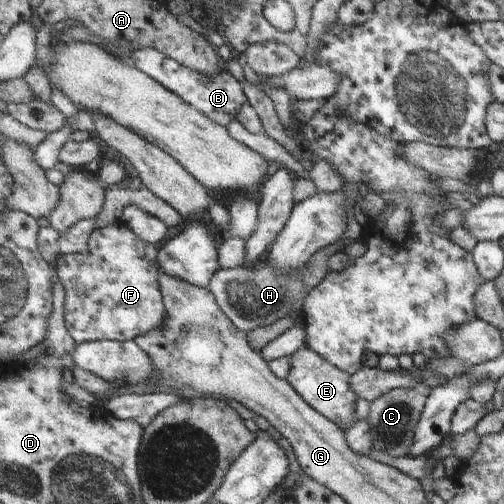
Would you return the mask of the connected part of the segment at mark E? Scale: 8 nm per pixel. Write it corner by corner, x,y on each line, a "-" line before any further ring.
305,342
289,356
289,372
285,376
285,381
289,387
320,416
333,422
341,428
341,432
349,429
356,421
353,419
353,403
358,398
350,390
348,376
337,368
326,364
321,358
317,357

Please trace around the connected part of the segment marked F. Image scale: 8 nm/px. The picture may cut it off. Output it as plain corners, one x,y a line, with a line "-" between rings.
121,220
116,225
95,229
90,235
89,254
62,254
55,262
59,282
65,290
65,324
77,343
96,341
124,342
134,340
164,326
168,310
165,309
164,294
160,290
156,252

